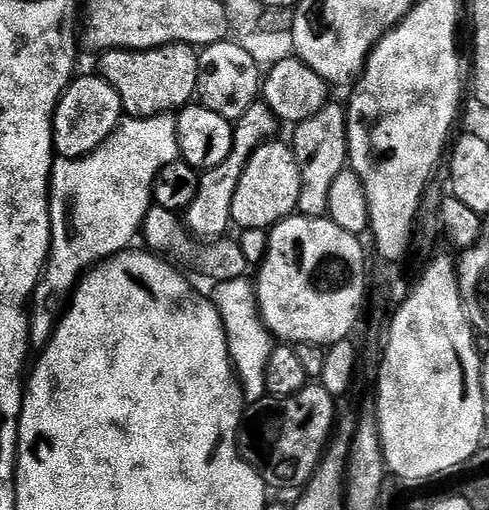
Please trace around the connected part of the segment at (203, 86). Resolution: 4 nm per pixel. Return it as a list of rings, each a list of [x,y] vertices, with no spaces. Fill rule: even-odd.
[[[230,42],[213,43],[211,47],[201,48],[196,99],[201,106],[212,109],[212,113],[220,113],[220,117],[237,121],[253,103],[259,102],[263,76],[260,66],[245,52],[241,42]]]

